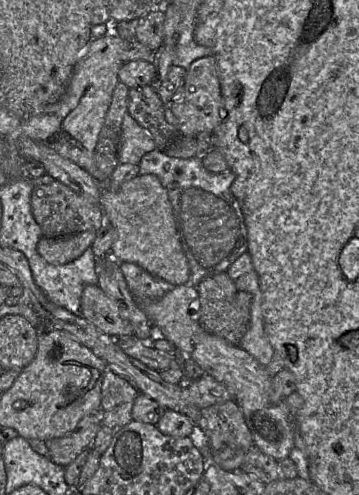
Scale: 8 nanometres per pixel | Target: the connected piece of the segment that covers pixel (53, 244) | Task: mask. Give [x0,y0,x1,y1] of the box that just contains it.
[37,231,96,265]

